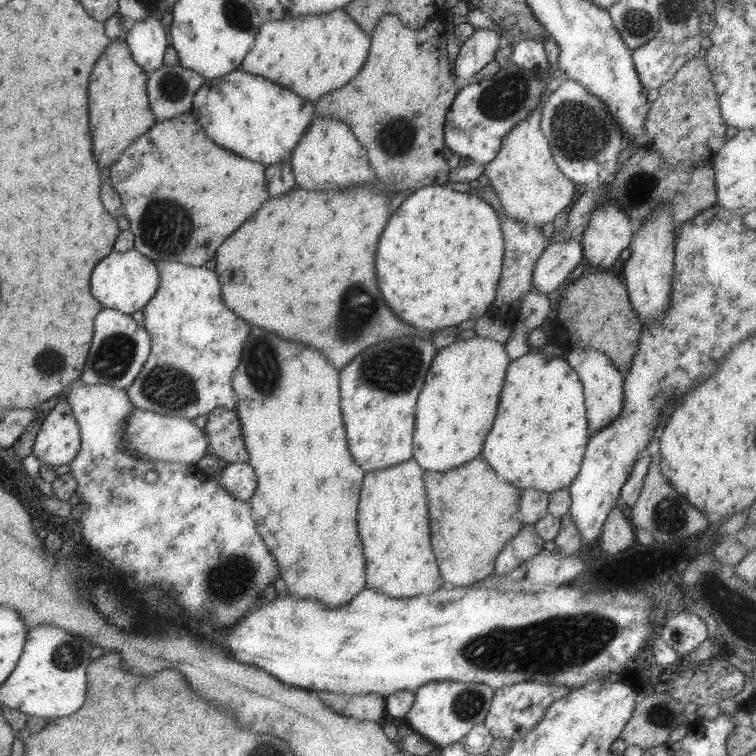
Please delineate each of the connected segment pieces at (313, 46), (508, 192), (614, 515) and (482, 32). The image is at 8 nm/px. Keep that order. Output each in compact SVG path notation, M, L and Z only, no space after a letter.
M341 8L314 15L283 17L259 25L252 47L243 56L240 68L245 72L272 80L283 88L291 90L303 100L315 102L323 92L339 88L339 84L345 84L347 80L351 80L351 76L355 76L355 72L359 72L365 56L368 55L369 47L370 38Z
M537 105L527 116L524 116L513 128L510 128L500 140L499 150L495 158L484 165L483 173L490 182L490 187L496 194L505 218L509 217L529 223L541 228L546 222L553 220L554 216L569 204L575 196L575 183L569 180L558 168L553 160L549 143L543 136L540 127L540 106Z
M619 503L607 513L601 532L595 541L603 552L617 554L633 544L634 534L630 522L623 516L621 503Z
M474 28L473 33L460 44L452 70L459 80L473 76L482 66L495 60L496 50L503 36L487 28Z

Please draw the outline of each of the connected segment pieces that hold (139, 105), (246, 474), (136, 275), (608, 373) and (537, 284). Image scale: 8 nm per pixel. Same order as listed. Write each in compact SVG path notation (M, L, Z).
M110 41L94 64L87 90L89 130L93 134L91 152L99 168L110 168L123 150L147 132L156 120L149 106L146 72L132 59L126 42Z
M248 462L225 465L216 481L230 495L247 502L253 496L256 487L256 476Z
M134 248L125 252L111 251L95 264L91 272L91 294L101 307L115 309L125 315L131 315L142 309L155 294L159 284L159 275L154 261L140 255Z
M571 349L564 351L562 358L575 371L582 386L586 406L586 419L591 433L606 427L618 414L623 406L623 374L611 364L610 358L595 349Z
M576 236L545 245L533 265L533 289L548 296L553 295L573 268L577 264L584 264L581 242L581 236Z

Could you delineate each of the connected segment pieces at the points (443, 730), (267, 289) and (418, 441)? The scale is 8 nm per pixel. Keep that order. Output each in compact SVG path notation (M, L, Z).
M427 681L417 687L414 699L405 713L406 725L431 744L442 749L458 741L472 726L482 724L487 714L493 689L481 683L461 681Z
M357 185L342 188L333 192L307 192L303 188L291 188L289 192L285 192L283 196L275 196L265 200L259 210L255 210L227 240L223 240L223 244L217 248L217 276L219 276L219 284L221 284L221 296L223 296L223 304L235 312L239 318L247 320L251 326L261 326L269 332L275 332L277 336L283 336L287 340L299 340L301 344L307 344L311 348L319 348L319 352L323 352L327 356L327 360L331 360L331 364L335 364L338 372L343 364L347 364L355 354L359 354L363 348L375 344L375 340L389 340L391 337L399 335L413 335L417 337L425 337L430 339L433 332L423 330L415 330L407 324L403 324L387 304L383 304L383 298L379 296L377 284L375 284L375 270L373 270L373 254L377 248L379 235L386 225L387 219L390 217L389 208L387 207L390 199L377 187L373 185Z
M471 333L435 353L417 398L412 432L412 457L423 471L445 472L480 456L509 361L503 344Z

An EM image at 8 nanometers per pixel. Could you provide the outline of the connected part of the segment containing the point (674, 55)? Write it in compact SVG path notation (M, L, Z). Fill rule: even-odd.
M695 35L673 44L655 36L634 48L631 60L641 84L646 89L665 84L684 62L697 54L701 40L699 35Z

